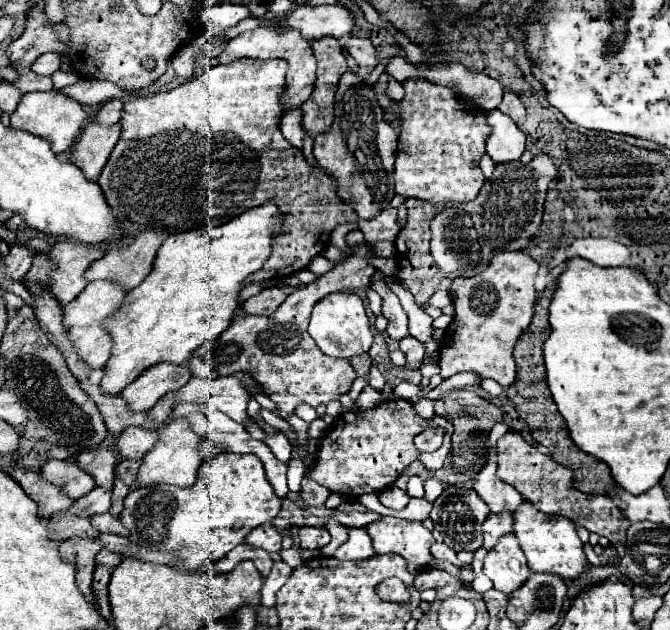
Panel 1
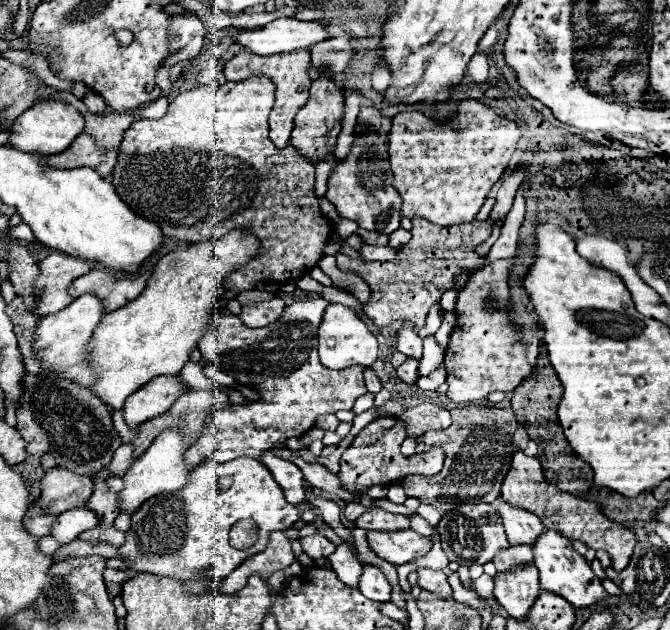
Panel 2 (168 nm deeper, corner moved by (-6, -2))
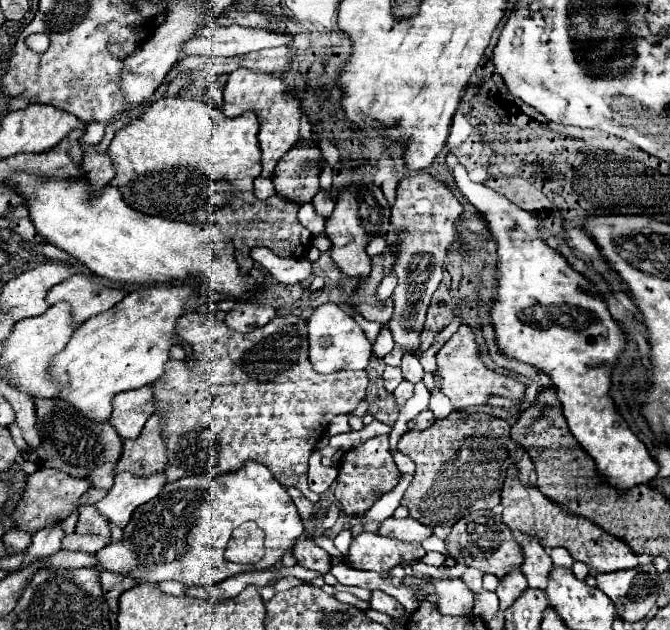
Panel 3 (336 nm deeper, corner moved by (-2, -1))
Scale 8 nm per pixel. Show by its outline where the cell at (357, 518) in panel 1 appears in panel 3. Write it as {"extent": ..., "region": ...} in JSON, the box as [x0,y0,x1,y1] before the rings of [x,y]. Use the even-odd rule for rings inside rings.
{"extent":[378,517,432,541],"region":[[[388,517],[382,521],[382,527],[378,533],[384,537],[400,539],[400,541],[424,541],[426,537],[432,535],[432,529],[424,527],[422,523],[418,523],[412,517],[406,517],[406,519]]]}

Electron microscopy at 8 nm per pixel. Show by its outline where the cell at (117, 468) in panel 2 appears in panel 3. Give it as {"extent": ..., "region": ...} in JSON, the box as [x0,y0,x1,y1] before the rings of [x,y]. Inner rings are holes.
{"extent":[88,463,114,489],"region":[[[104,463],[100,467],[96,467],[90,475],[88,481],[92,483],[92,487],[98,489],[110,489],[114,483],[114,463]]]}

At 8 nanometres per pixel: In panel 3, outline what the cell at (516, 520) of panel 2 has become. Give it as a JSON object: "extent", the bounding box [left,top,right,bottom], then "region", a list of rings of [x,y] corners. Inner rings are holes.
{"extent":[520,537,552,591],"region":[[[522,537],[520,545],[522,545],[522,553],[524,553],[522,573],[528,579],[528,587],[546,591],[546,587],[548,587],[548,575],[550,575],[550,569],[552,569],[550,555],[532,537]]]}

